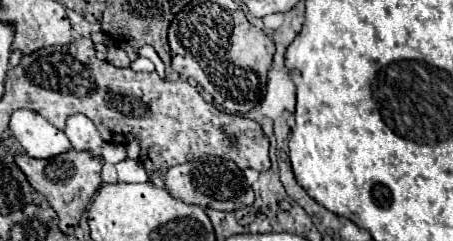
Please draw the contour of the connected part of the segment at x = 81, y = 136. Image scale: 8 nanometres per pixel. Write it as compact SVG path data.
M73 114L67 118L65 134L75 150L87 150L87 152L97 152L103 144L103 138L95 124L83 116L83 114Z

